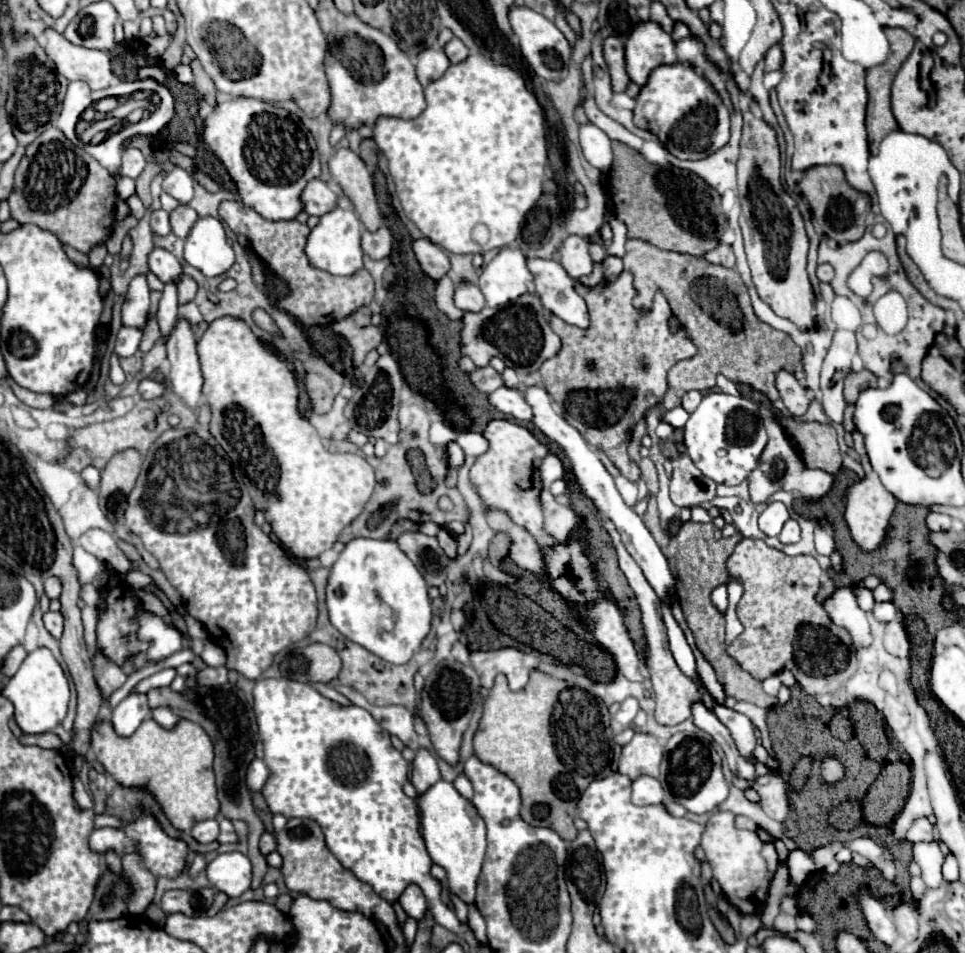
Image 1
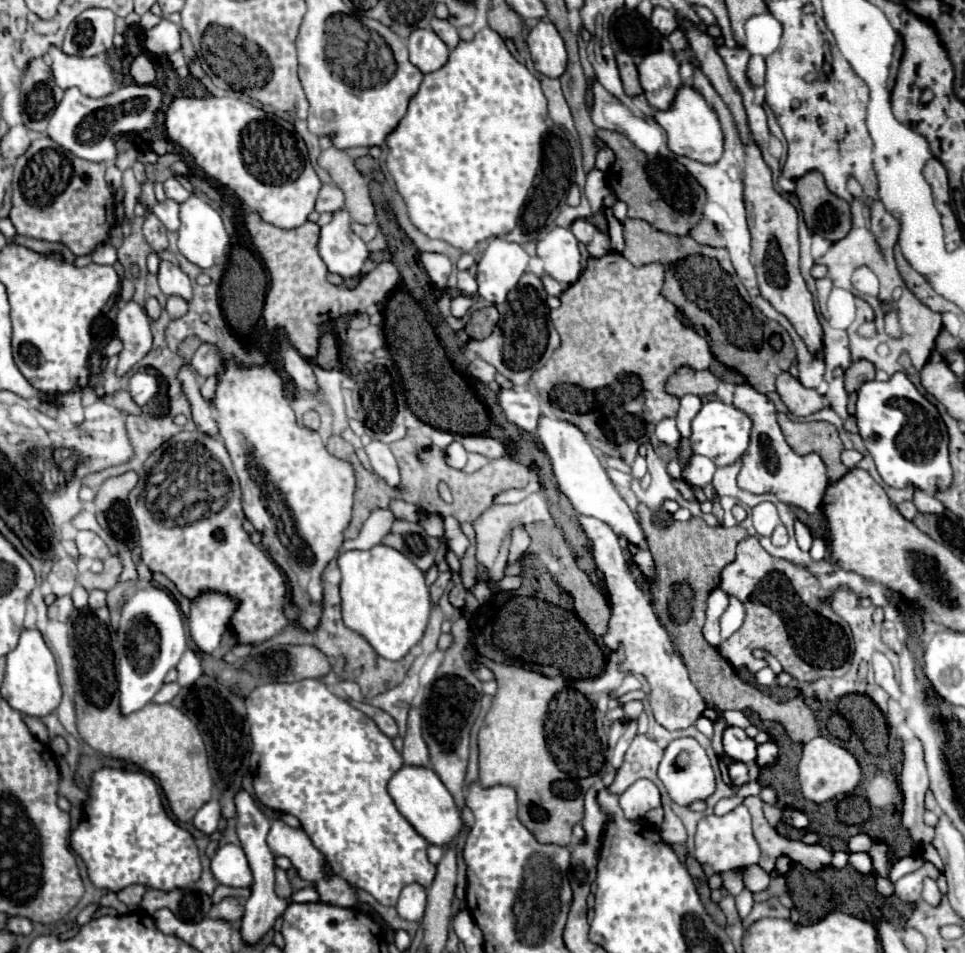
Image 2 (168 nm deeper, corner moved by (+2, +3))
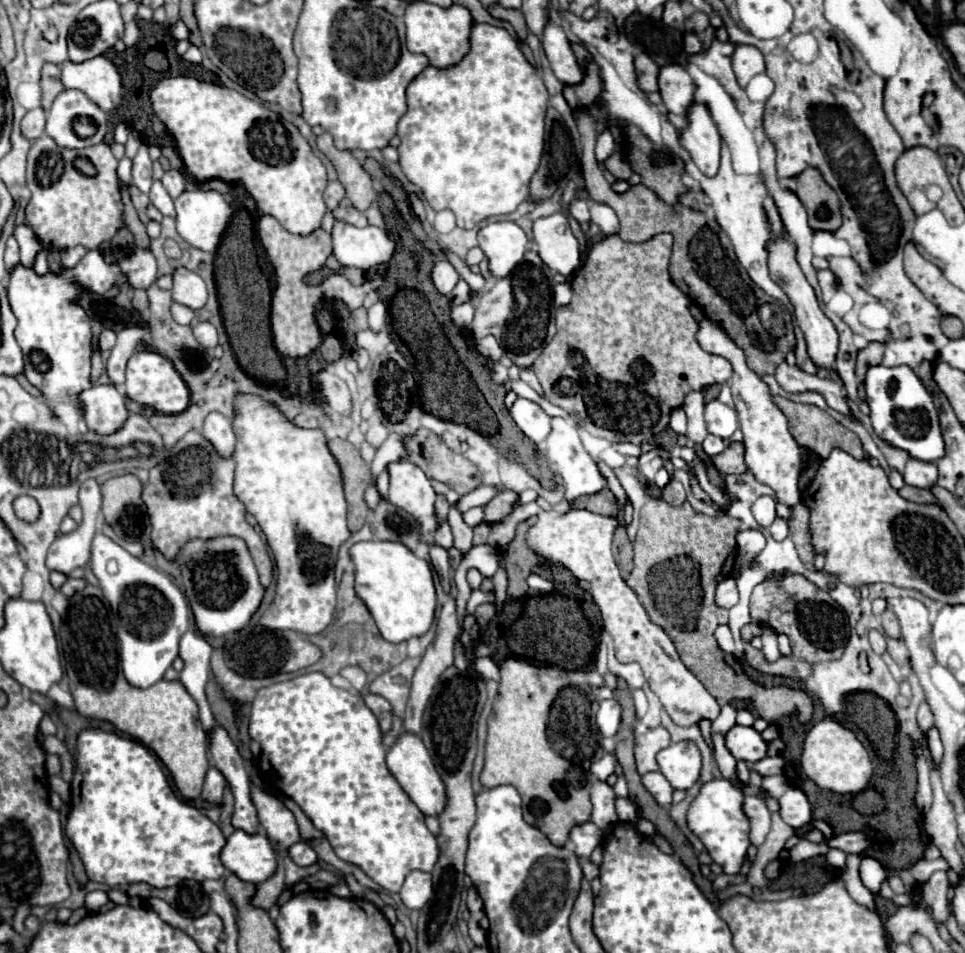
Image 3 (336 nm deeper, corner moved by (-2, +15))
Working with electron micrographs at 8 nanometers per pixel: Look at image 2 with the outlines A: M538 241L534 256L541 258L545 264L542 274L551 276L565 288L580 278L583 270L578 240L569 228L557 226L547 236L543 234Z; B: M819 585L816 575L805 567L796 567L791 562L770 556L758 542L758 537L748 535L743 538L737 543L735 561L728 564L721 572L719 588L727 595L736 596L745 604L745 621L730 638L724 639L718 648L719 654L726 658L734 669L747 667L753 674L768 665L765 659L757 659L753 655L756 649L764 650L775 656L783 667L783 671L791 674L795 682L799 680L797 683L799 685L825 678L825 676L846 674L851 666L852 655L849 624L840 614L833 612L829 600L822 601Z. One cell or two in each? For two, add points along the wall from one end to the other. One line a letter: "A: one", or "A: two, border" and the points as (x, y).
A: one
B: one

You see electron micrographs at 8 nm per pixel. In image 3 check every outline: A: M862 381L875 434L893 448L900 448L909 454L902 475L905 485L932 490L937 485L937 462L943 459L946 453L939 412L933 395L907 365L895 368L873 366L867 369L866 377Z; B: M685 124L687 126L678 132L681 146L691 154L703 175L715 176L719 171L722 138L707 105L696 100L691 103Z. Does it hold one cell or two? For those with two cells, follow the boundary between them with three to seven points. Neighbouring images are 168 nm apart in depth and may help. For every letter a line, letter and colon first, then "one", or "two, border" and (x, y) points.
A: two, border (909, 457), (923, 461), (936, 463)
B: one

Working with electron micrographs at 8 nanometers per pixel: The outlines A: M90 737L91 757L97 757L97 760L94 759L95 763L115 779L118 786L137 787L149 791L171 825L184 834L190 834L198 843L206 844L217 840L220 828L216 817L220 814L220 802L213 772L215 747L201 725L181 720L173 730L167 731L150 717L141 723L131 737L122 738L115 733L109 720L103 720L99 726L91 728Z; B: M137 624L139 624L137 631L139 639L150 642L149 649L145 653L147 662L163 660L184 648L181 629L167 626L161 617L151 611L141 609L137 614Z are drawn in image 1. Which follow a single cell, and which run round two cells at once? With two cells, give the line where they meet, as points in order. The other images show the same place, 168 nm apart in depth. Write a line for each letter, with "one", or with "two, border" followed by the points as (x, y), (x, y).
A: two, border (215, 819), (207, 818), (200, 820), (190, 830), (190, 833)
B: one

